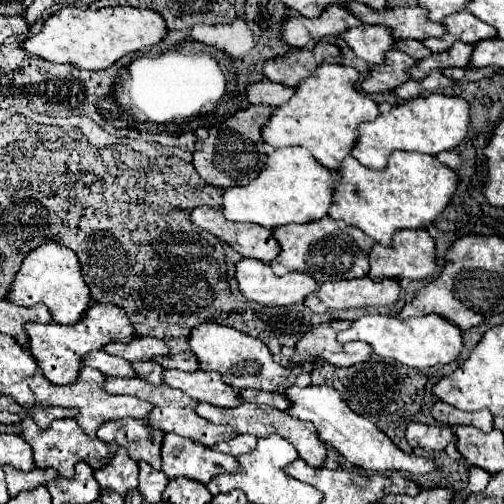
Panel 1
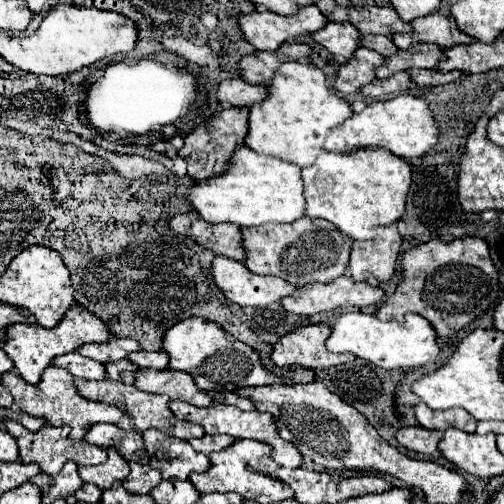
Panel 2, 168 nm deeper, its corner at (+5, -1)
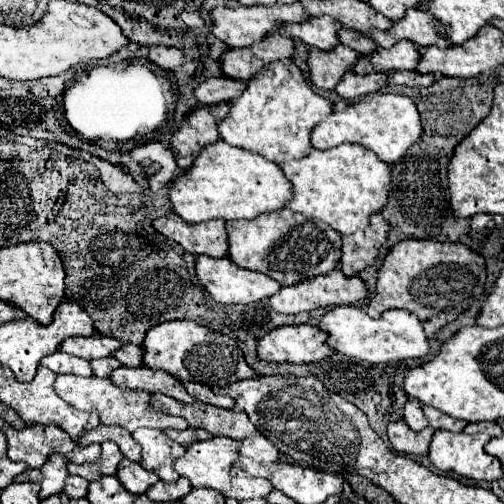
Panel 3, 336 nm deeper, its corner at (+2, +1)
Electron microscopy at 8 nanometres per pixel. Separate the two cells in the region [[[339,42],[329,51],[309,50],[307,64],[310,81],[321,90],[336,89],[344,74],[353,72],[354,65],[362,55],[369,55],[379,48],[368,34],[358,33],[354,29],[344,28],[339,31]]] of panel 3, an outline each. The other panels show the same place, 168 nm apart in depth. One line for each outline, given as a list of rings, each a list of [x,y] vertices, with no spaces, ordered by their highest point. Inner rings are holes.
[[[344,28],[339,31],[339,42],[362,55],[369,55],[379,48],[377,42],[368,37],[368,34],[358,33],[354,29]]]
[[[343,44],[329,51],[310,48],[307,59],[310,81],[321,90],[334,90],[344,74],[353,72],[354,65],[361,57],[362,54]]]

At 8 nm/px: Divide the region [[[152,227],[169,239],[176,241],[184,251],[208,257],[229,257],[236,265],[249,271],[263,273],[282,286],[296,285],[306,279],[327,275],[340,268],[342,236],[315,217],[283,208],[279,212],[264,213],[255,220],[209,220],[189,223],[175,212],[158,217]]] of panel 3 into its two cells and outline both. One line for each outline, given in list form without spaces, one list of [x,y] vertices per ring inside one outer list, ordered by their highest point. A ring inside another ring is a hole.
[[[289,208],[264,213],[255,220],[227,221],[226,229],[229,236],[229,259],[243,269],[275,279],[282,286],[296,285],[340,268],[341,233],[321,219],[292,212]]]
[[[172,212],[155,219],[152,227],[159,234],[176,241],[184,251],[196,256],[204,254],[214,258],[229,256],[229,236],[224,220],[189,223]]]

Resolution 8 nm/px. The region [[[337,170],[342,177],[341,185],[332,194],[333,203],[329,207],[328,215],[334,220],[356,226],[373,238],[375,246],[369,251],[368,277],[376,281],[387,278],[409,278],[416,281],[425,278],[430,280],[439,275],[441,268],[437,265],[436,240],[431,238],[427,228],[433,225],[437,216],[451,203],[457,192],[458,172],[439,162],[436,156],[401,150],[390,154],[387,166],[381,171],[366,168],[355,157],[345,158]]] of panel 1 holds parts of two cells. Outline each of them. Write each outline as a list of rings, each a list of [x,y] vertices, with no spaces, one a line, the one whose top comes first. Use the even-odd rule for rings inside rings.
[[[397,150],[390,154],[385,169],[371,170],[358,162],[355,157],[347,157],[337,168],[341,174],[341,185],[335,189],[332,206],[329,207],[328,215],[334,220],[341,220],[350,226],[356,226],[373,238],[375,243],[384,247],[392,243],[394,233],[400,230],[425,228],[433,225],[437,216],[449,206],[451,199],[457,192],[458,172],[445,166],[433,155],[420,154],[419,152],[407,152]]]
[[[425,228],[400,230],[394,233],[392,243],[384,247],[375,243],[369,251],[370,269],[368,277],[371,280],[409,278],[412,281],[432,279],[439,275],[440,267],[437,265],[437,249],[435,241]]]

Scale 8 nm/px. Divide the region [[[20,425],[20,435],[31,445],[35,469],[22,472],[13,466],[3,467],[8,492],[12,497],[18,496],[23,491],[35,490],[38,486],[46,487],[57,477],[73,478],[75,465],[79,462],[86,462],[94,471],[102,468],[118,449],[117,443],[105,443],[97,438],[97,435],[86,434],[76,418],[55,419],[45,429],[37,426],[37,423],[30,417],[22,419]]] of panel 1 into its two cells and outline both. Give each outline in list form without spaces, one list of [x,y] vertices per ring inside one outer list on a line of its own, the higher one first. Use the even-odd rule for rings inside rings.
[[[30,417],[22,419],[20,425],[20,435],[31,445],[35,467],[54,468],[63,478],[73,478],[75,465],[79,462],[86,462],[94,471],[102,468],[118,449],[117,443],[105,443],[97,435],[86,434],[76,418],[55,419],[45,429]]]
[[[13,466],[3,467],[8,492],[12,497],[18,496],[20,492],[35,490],[38,486],[48,486],[60,474],[54,468],[36,468],[30,472],[22,472]]]

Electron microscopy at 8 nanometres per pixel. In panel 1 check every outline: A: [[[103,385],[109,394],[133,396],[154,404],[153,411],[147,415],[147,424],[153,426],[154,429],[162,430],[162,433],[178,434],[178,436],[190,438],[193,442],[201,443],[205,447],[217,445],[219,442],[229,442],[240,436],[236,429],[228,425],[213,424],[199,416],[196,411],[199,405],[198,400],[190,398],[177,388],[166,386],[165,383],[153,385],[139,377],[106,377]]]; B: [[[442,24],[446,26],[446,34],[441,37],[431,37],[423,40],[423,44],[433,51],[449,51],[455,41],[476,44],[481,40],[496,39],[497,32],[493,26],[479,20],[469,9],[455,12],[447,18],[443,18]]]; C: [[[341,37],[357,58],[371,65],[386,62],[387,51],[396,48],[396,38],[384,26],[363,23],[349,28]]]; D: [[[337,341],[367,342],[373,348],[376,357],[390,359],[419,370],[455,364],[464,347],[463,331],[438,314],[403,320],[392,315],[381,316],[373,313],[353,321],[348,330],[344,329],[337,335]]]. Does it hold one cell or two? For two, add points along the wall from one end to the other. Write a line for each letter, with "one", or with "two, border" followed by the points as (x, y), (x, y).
A: one
B: one
C: one
D: one

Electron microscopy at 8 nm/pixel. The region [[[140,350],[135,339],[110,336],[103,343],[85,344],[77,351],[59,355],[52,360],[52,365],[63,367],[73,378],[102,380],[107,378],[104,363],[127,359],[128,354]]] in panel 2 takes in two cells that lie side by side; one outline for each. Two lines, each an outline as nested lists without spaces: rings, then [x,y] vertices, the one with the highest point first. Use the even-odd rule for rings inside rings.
[[[110,336],[110,339],[103,343],[85,344],[79,347],[77,353],[104,364],[127,359],[128,354],[140,350],[140,344],[135,339]]]
[[[77,351],[57,356],[52,360],[52,365],[63,367],[73,375],[73,378],[87,380],[102,380],[107,378],[107,371],[105,371],[103,363],[83,357]]]

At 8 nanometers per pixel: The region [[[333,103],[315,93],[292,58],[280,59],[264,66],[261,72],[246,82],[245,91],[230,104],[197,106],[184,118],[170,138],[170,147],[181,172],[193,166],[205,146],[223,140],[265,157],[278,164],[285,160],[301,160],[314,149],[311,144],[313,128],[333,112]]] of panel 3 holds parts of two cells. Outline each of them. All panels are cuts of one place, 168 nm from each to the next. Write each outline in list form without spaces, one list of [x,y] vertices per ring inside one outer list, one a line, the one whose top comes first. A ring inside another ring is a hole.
[[[292,58],[280,59],[264,66],[261,72],[256,73],[249,82],[246,82],[242,95],[230,101],[229,114],[218,123],[220,140],[265,157],[275,164],[285,160],[301,160],[314,149],[311,144],[313,128],[331,115],[333,105],[329,99],[313,91],[308,79],[303,75],[303,70],[293,63]]]
[[[229,104],[197,106],[170,138],[170,147],[181,172],[193,166],[205,146],[220,141],[218,123],[229,114]]]

